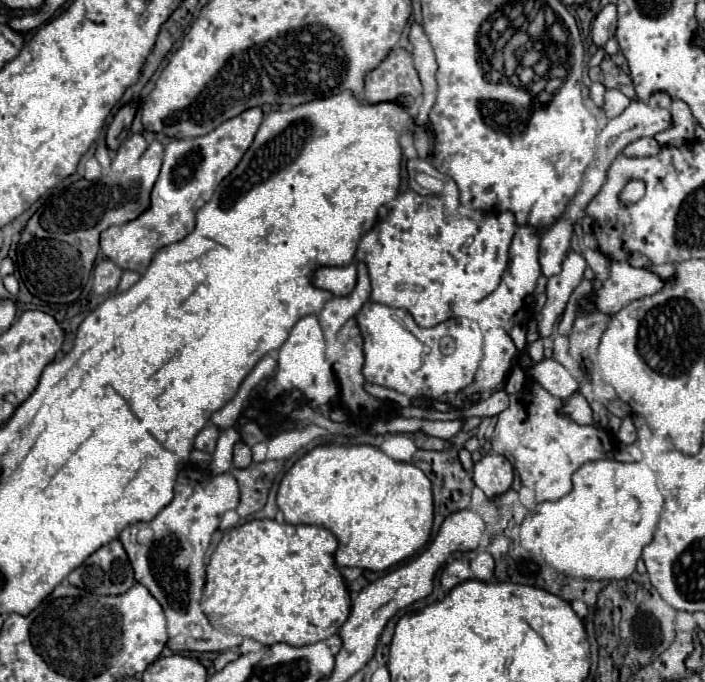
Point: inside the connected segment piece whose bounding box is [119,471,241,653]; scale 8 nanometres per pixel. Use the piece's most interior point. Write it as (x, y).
(195, 513)

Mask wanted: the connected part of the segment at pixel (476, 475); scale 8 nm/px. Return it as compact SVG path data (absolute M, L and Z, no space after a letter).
M485 455L473 467L473 483L489 497L499 497L513 483L513 467L503 455Z

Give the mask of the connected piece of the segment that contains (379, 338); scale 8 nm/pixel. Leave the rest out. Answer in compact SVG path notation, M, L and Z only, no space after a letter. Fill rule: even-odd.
M367 301L355 319L363 335L363 375L367 382L399 391L411 399L441 399L473 383L483 355L481 327L463 327L463 319L451 319L437 327L421 328L409 311L373 301ZM447 335L455 343L447 343Z

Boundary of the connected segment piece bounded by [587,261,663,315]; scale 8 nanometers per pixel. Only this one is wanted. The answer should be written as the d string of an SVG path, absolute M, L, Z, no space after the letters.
M613 261L605 283L587 297L597 311L613 315L635 299L657 293L663 281L647 269L635 269L627 261Z

